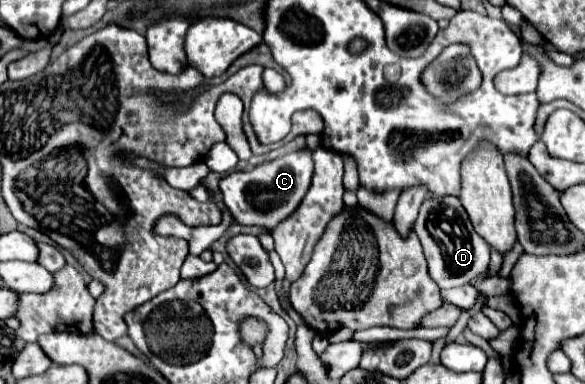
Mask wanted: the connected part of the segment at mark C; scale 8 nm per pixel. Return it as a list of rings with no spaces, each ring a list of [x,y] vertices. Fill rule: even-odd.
[[[303,148],[289,152],[281,158],[275,158],[271,162],[263,162],[255,166],[251,172],[231,172],[225,178],[221,178],[219,190],[224,205],[239,224],[253,224],[271,230],[273,226],[277,226],[277,222],[287,218],[299,206],[299,202],[303,200],[311,186],[311,176],[313,176],[313,150]],[[249,173],[252,174],[252,178],[251,175],[249,178]],[[249,183],[253,183],[253,196],[245,198]]]

